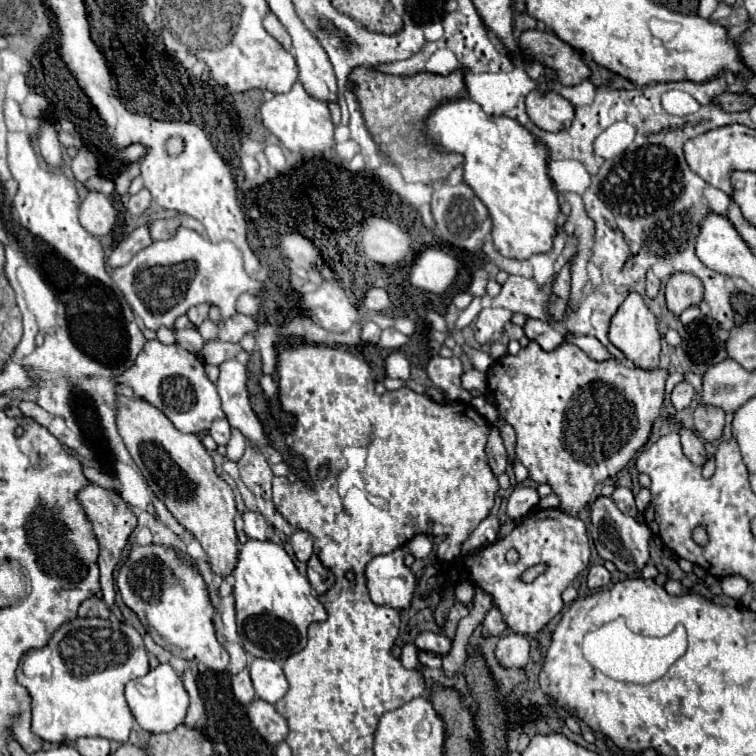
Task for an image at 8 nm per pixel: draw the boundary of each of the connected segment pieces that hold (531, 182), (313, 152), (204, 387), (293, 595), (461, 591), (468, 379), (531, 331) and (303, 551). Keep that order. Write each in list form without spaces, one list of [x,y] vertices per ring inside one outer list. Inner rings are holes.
[[[452,98],[442,100],[424,122],[424,136],[440,152],[450,154],[458,152],[464,156],[464,184],[468,184],[474,194],[488,208],[492,218],[492,240],[496,250],[506,258],[530,258],[532,254],[544,254],[552,248],[556,236],[556,218],[560,214],[558,194],[552,186],[552,180],[546,172],[548,150],[540,144],[526,128],[508,116],[490,116],[470,98]]]
[[[296,82],[294,88],[288,94],[276,94],[274,98],[266,100],[260,106],[260,114],[262,114],[262,124],[268,130],[265,143],[243,138],[239,151],[245,183],[251,183],[251,188],[256,185],[261,186],[281,174],[291,172],[305,161],[317,158],[317,156],[350,172],[361,172],[364,169],[360,150],[358,150],[358,154],[352,156],[352,160],[345,160],[342,156],[338,156],[336,144],[339,143],[334,137],[334,126],[332,126],[332,120],[330,120],[328,106],[324,102],[308,96],[300,82]]]
[[[157,339],[148,340],[138,354],[136,364],[126,370],[118,382],[130,386],[138,398],[160,408],[160,412],[164,412],[164,416],[184,434],[202,434],[210,430],[214,420],[224,418],[216,386],[206,378],[204,364],[196,354],[178,344],[166,346]]]
[[[248,540],[240,546],[234,576],[236,624],[242,646],[256,658],[268,658],[282,664],[288,656],[306,646],[306,630],[312,622],[326,620],[328,614],[318,602],[308,578],[294,566],[280,544]]]
[[[460,582],[460,584],[456,586],[454,600],[460,602],[460,604],[464,604],[464,606],[472,604],[472,600],[474,600],[474,596],[472,596],[472,584],[470,584],[470,582]]]
[[[468,370],[462,374],[462,388],[466,390],[478,390],[482,394],[488,392],[488,386],[486,386],[486,374],[478,372],[478,370]]]
[[[528,318],[528,322],[524,324],[524,332],[526,332],[526,336],[530,340],[540,344],[540,348],[544,348],[546,352],[556,350],[564,342],[564,336],[554,326],[550,326],[544,320],[532,320],[532,318]]]
[[[294,532],[292,538],[290,538],[290,544],[294,548],[294,556],[300,560],[300,562],[308,562],[308,558],[312,556],[312,536],[308,532]]]

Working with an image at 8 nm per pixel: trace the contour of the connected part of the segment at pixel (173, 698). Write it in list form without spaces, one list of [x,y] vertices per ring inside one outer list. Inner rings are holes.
[[[160,664],[154,670],[150,670],[146,676],[130,680],[126,684],[124,696],[130,706],[130,712],[134,714],[136,722],[140,724],[140,728],[150,734],[172,732],[184,720],[186,710],[188,710],[188,694],[182,686],[180,676],[172,670],[170,664]]]

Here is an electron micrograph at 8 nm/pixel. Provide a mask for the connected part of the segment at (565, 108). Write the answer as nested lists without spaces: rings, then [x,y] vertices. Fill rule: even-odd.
[[[552,90],[530,92],[526,96],[526,112],[530,120],[546,132],[560,132],[570,128],[574,120],[574,106]]]

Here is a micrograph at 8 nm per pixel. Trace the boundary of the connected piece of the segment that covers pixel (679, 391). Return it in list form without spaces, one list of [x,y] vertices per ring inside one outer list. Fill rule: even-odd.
[[[680,382],[674,390],[672,390],[672,404],[676,410],[682,410],[686,408],[696,396],[696,390],[688,384],[688,382]]]

